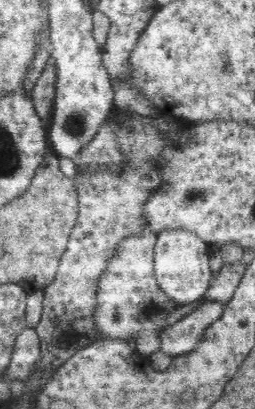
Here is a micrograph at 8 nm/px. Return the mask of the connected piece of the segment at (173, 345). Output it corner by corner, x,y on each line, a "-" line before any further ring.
206,301
175,324
167,326
160,335
160,350
173,358
195,351
203,339
203,331
223,315
225,306

